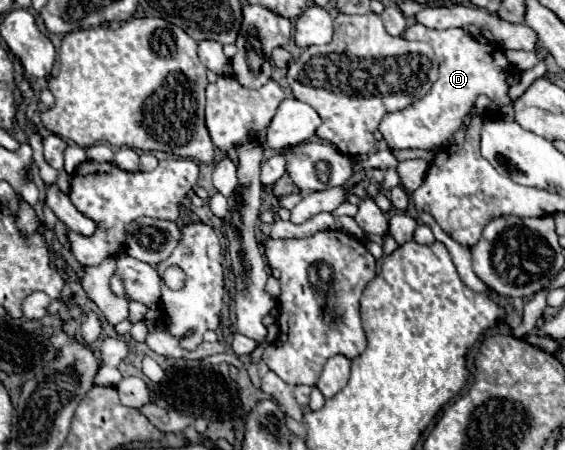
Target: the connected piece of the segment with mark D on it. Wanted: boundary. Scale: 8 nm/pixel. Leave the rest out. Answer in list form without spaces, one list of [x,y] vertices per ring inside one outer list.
[[[418,22],[406,28],[404,38],[428,42],[440,60],[440,68],[438,80],[422,100],[410,104],[406,110],[384,114],[378,130],[390,148],[438,148],[460,128],[462,118],[470,112],[480,94],[486,94],[498,106],[512,104],[512,98],[508,96],[510,86],[506,82],[510,74],[510,62],[502,44],[478,42],[462,28],[430,30]]]

